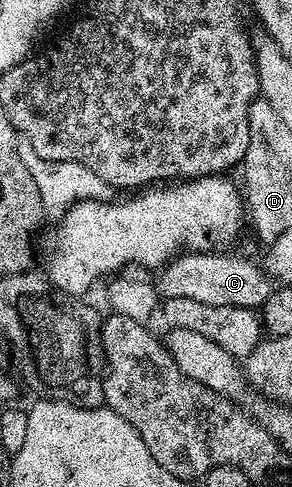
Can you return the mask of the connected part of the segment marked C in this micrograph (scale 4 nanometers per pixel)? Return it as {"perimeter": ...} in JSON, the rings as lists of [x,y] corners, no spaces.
{"perimeter":[[[214,250],[212,252],[185,252],[182,255],[176,257],[176,259],[170,261],[160,269],[159,275],[161,277],[155,280],[155,292],[162,301],[170,300],[171,298],[192,298],[194,302],[207,302],[207,306],[243,306],[244,308],[252,308],[254,310],[260,309],[263,302],[267,302],[267,298],[273,293],[275,284],[271,279],[268,272],[260,263],[257,264],[253,260],[248,260],[245,256],[225,256],[229,254],[222,254],[220,251]]]}

